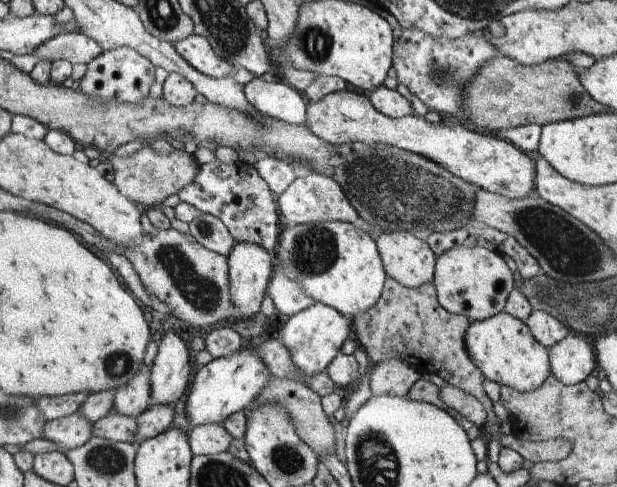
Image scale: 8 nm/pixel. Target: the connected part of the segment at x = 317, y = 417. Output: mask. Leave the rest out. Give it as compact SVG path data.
M271 377L268 385L265 385L263 390L259 393L259 397L256 401L258 401L259 404L268 402L278 402L282 404L289 411L300 439L302 439L308 447L311 447L311 450L314 451L317 456L335 455L336 433L334 432L334 426L332 426L332 422L330 422L329 417L322 407L321 396L314 393L306 384L300 381Z

